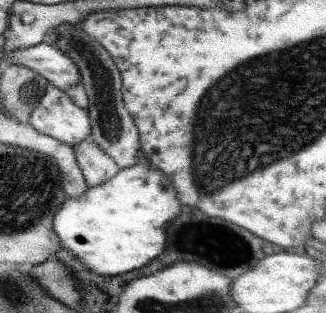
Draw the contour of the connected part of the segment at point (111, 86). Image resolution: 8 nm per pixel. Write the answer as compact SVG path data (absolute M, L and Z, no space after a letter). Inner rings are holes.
M62 23L46 32L46 41L56 49L59 49L66 57L69 57L74 66L80 71L82 84L89 106L86 111L89 115L90 133L89 139L102 152L104 152L119 169L132 167L136 163L136 155L140 150L136 126L120 101L120 73L110 61L110 55L94 39L78 30L74 25ZM56 33L58 39L52 42L47 38Z

